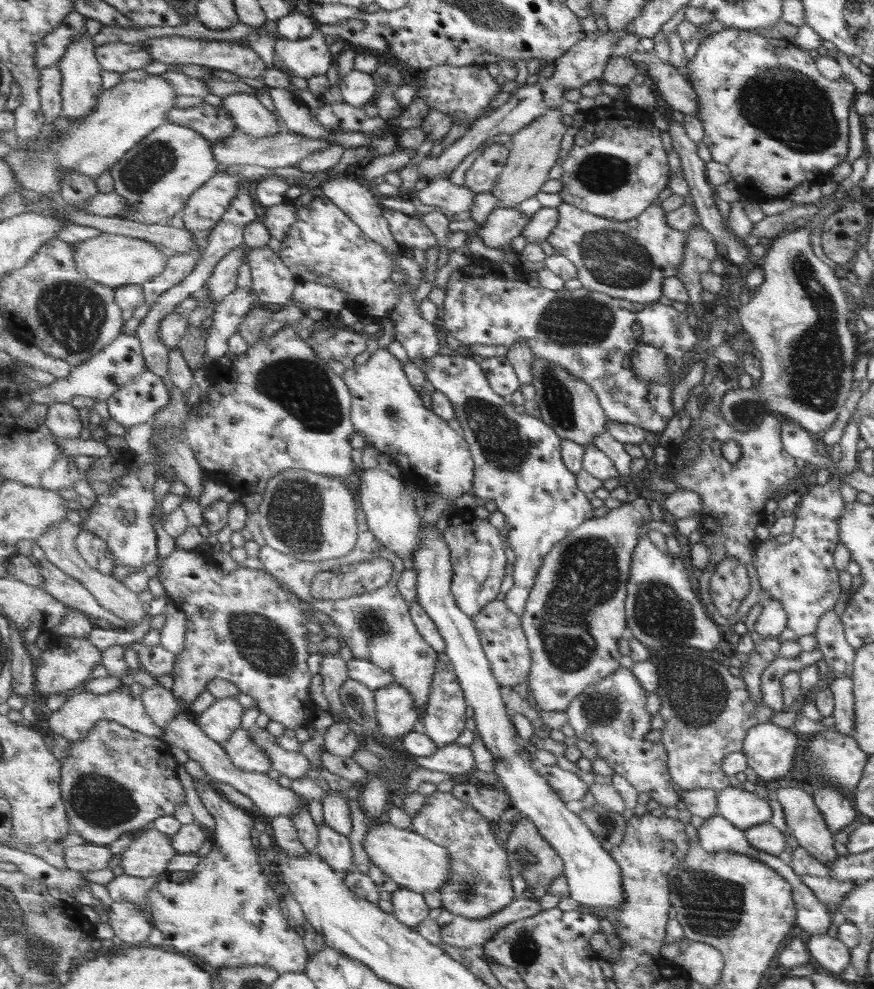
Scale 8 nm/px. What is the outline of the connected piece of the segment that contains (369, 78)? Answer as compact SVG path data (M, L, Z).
M354 69L344 77L340 90L347 104L364 108L370 104L368 102L376 98L379 85L374 76Z

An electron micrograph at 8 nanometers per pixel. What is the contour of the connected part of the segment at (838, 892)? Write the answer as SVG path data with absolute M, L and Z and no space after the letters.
M806 875L800 878L816 895L816 898L825 904L828 910L837 910L845 894L858 884L857 880L834 880L833 878L821 879L818 876Z

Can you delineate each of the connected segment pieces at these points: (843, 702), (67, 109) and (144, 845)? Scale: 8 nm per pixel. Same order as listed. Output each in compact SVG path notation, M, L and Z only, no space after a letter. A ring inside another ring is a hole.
M836 677L829 685L829 689L833 696L833 716L836 720L831 730L850 735L853 738L855 696L853 695L852 679Z
M86 33L75 38L76 44L72 44L67 51L64 59L59 63L60 69L64 76L62 94L64 96L64 116L68 118L71 125L84 124L84 120L88 120L88 116L92 116L104 96L104 80L102 80L103 64L99 62L99 55L96 52L94 36Z
M148 829L135 837L128 850L122 854L121 864L126 874L148 878L168 872L172 858L178 855L174 838L160 830Z

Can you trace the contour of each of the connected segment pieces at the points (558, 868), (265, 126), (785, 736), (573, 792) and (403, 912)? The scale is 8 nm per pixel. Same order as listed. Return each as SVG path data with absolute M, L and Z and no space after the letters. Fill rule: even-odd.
M522 818L510 829L507 849L511 854L513 876L522 874L530 885L550 886L558 876L566 874L566 862L563 855L552 846L552 843L547 838L544 838L537 824L530 818Z
M236 94L223 100L224 106L238 129L255 137L273 137L282 133L278 116L268 110L256 96L252 94Z
M768 721L749 730L741 751L747 758L747 766L768 782L792 772L797 748L794 733Z
M539 764L537 767L540 774L551 782L557 793L560 793L560 796L567 802L584 800L586 794L591 791L591 786L586 784L578 774L564 770L557 764Z
M400 887L392 893L392 903L394 904L393 913L404 924L416 930L430 916L430 906L424 894L415 890Z

